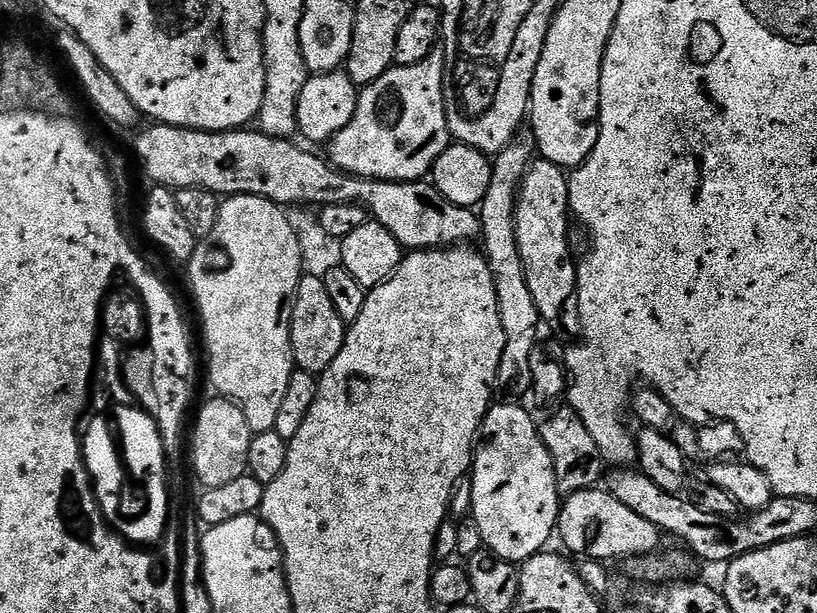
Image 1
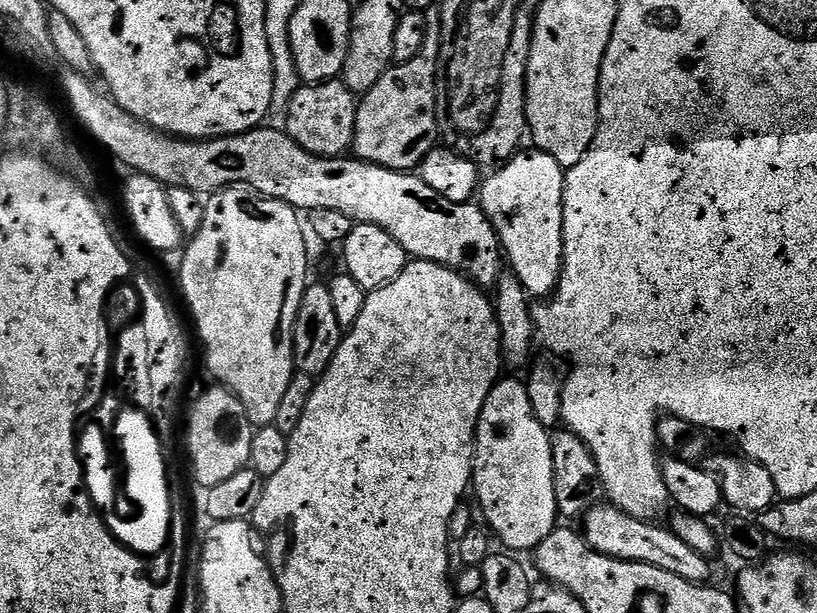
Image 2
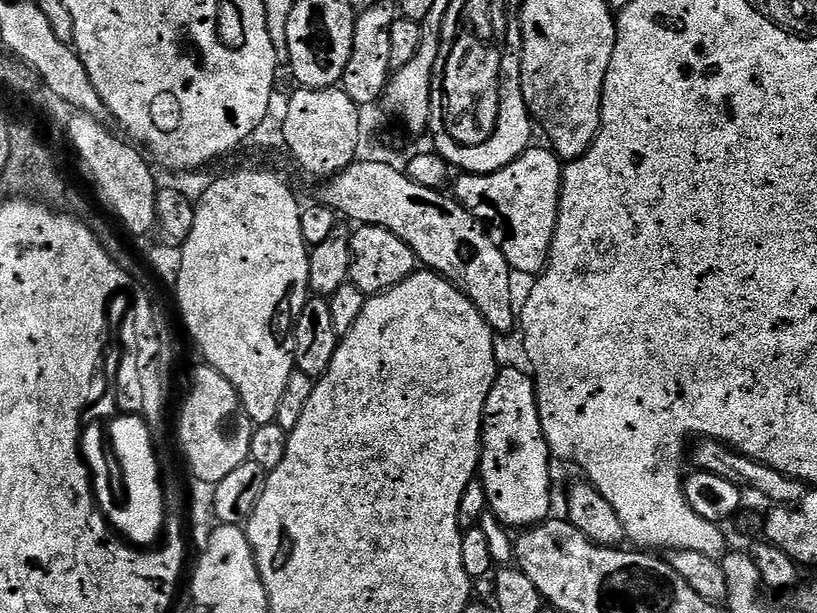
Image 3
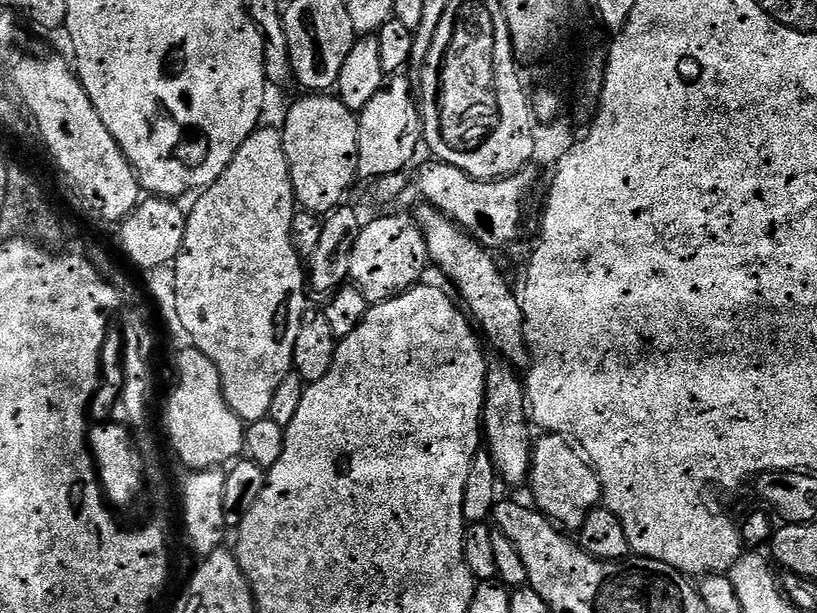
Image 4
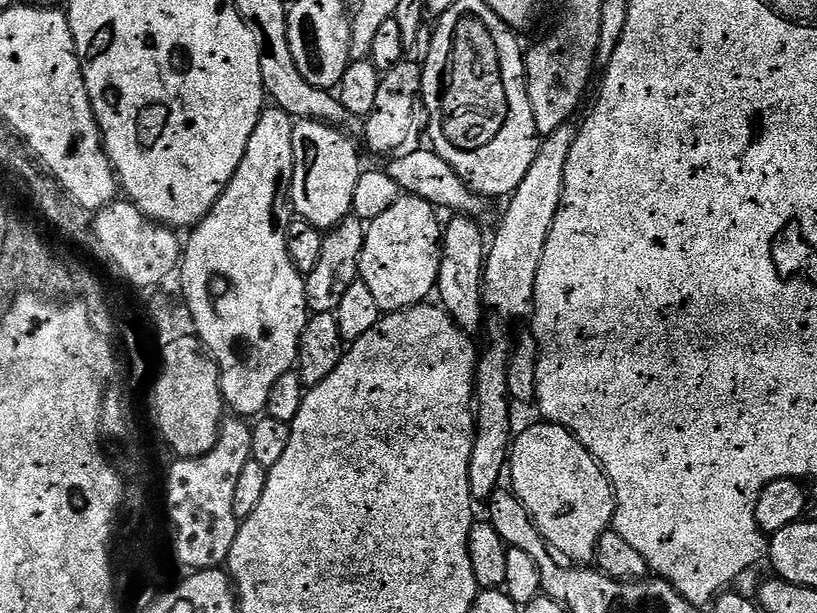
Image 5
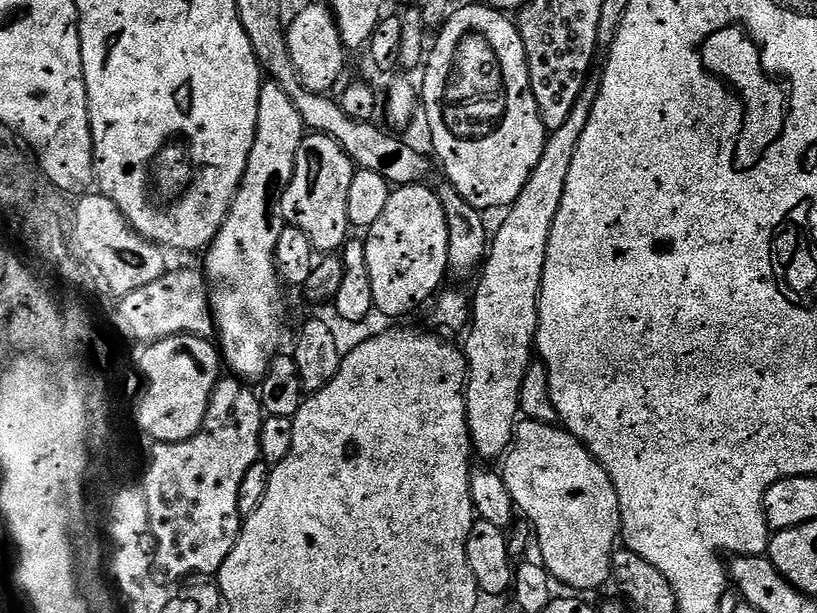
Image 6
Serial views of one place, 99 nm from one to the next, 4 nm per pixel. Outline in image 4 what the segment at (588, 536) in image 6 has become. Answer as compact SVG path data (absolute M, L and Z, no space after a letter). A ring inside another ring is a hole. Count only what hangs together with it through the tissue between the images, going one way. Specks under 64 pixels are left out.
M544 434L541 437L535 441L531 458L530 483L535 507L557 525L579 530L591 510L601 503L600 476L567 436Z

